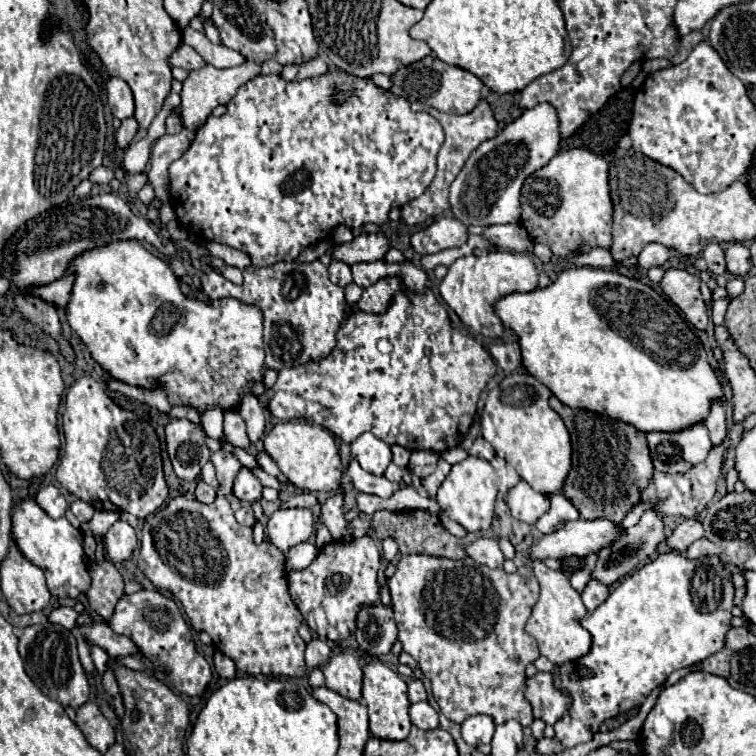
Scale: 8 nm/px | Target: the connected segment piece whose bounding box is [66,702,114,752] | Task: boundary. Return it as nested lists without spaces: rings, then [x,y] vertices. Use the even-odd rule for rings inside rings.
[[[86,702],[78,708],[66,708],[66,710],[68,710],[70,718],[78,724],[78,728],[82,730],[82,734],[90,746],[98,748],[100,752],[106,752],[106,748],[110,744],[114,744],[114,730],[112,730],[110,722],[102,716],[102,712],[96,704]]]

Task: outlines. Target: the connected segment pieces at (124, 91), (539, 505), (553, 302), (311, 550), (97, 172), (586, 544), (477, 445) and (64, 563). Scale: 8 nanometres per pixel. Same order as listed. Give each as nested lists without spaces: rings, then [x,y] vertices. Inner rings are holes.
[[[110,78],[106,82],[106,94],[110,110],[116,118],[124,120],[134,114],[134,96],[130,86],[122,78]]]
[[[520,480],[508,494],[506,504],[516,520],[526,524],[536,524],[536,520],[550,508],[550,500],[544,494],[538,494],[530,488],[528,482]]]
[[[572,268],[572,270],[564,270],[558,280],[554,284],[550,284],[544,290],[534,290],[534,292],[526,292],[526,294],[510,294],[504,296],[496,302],[496,314],[500,316],[500,320],[504,322],[504,326],[508,326],[510,330],[514,330],[520,338],[520,350],[522,350],[522,364],[526,366],[526,370],[536,376],[542,384],[546,384],[552,394],[566,406],[570,408],[584,408],[590,412],[598,412],[598,414],[606,414],[614,420],[632,424],[634,428],[638,428],[640,432],[680,432],[686,430],[698,422],[704,422],[710,414],[710,402],[722,398],[722,384],[714,372],[714,368],[708,362],[708,354],[702,346],[702,342],[698,340],[694,328],[680,316],[678,308],[668,302],[664,296],[656,294],[650,286],[642,284],[640,280],[632,280],[626,278],[618,272],[612,270],[602,270],[602,268]]]
[[[302,542],[290,548],[286,554],[286,568],[288,570],[302,570],[312,564],[312,560],[318,556],[318,548],[312,542]]]
[[[100,166],[94,169],[88,179],[92,183],[108,184],[114,178],[114,171],[110,167]]]
[[[578,518],[574,522],[562,524],[556,532],[542,536],[530,548],[530,556],[538,560],[546,558],[568,558],[580,556],[586,558],[590,554],[600,552],[604,546],[610,546],[624,534],[624,528],[608,518],[584,520]]]
[[[478,436],[478,438],[474,440],[474,444],[472,444],[472,448],[470,448],[470,454],[472,454],[472,456],[478,456],[478,458],[484,458],[484,460],[488,460],[488,462],[494,462],[494,456],[496,456],[494,448],[490,446],[490,442],[486,442],[482,436]]]
[[[24,500],[12,510],[12,540],[32,564],[46,572],[48,590],[54,598],[78,598],[80,592],[88,592],[90,574],[84,564],[82,532],[66,518],[54,520],[34,500]]]

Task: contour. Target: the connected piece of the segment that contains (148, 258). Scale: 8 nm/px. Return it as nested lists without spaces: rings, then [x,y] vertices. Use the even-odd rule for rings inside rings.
[[[122,240],[102,248],[94,248],[78,256],[68,272],[76,274],[66,318],[70,328],[82,338],[92,358],[110,372],[112,378],[138,388],[162,388],[170,406],[188,404],[200,414],[206,408],[220,406],[236,410],[244,394],[252,394],[252,386],[264,380],[264,340],[262,310],[236,298],[220,298],[196,302],[182,294],[178,278],[158,256],[148,252],[136,240]]]

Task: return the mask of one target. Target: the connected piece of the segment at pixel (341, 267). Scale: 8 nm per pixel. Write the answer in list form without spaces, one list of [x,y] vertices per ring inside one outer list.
[[[332,260],[332,264],[328,266],[330,270],[330,280],[338,286],[348,286],[352,282],[352,272],[350,272],[350,266],[344,264],[344,262],[338,262],[338,260]]]

